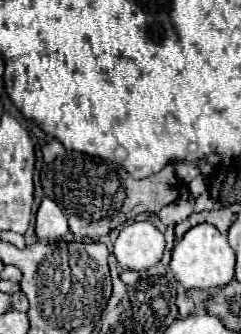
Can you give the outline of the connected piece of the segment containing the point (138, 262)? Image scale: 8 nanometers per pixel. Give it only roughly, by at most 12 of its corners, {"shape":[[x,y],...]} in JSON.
{"shape":[[152,221],[120,231],[112,253],[144,273],[162,259],[164,235]]}

